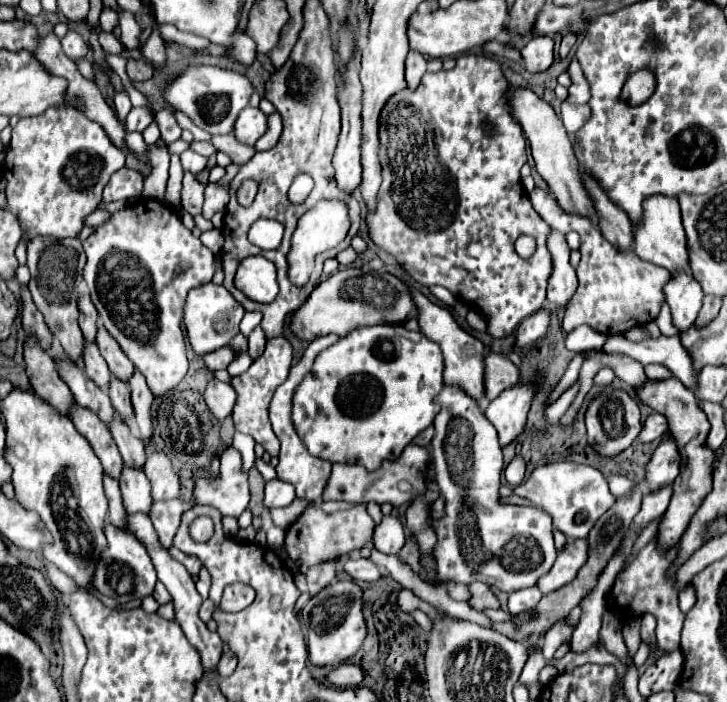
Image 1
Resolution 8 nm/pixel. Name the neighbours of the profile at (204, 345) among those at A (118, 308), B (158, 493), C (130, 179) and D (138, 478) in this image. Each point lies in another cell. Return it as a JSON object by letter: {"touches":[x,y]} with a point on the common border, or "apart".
{"A":{"touches":[186,298]},"B":"apart","C":"apart","D":"apart"}

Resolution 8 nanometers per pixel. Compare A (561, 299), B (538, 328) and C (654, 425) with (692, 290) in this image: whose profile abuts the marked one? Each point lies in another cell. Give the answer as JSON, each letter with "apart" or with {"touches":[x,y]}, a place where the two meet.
{"A":"apart","B":"apart","C":"apart"}

